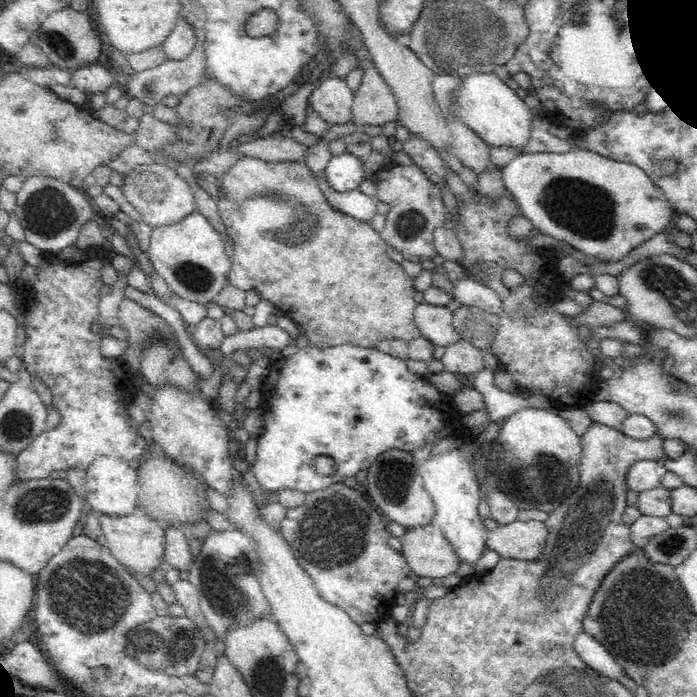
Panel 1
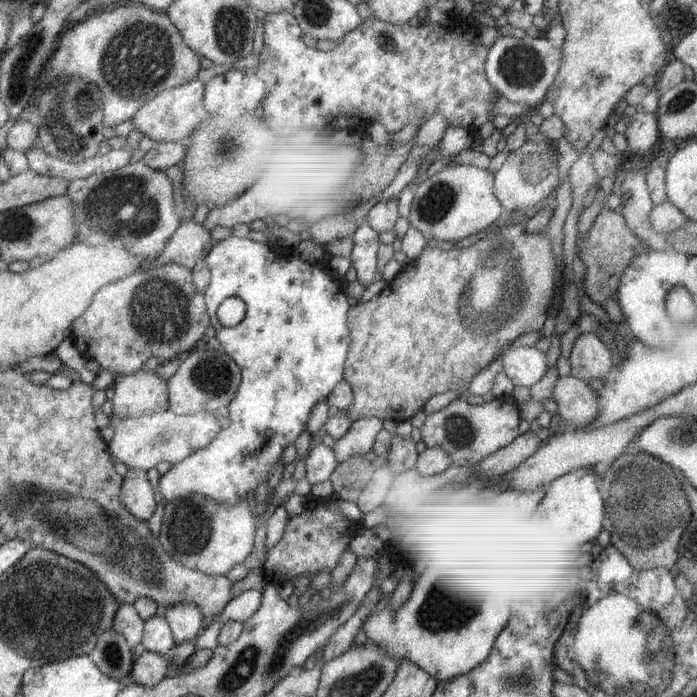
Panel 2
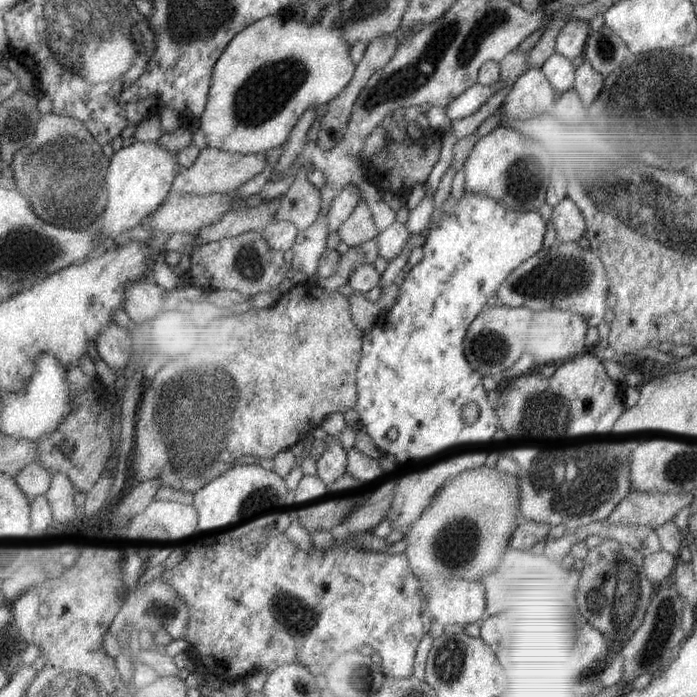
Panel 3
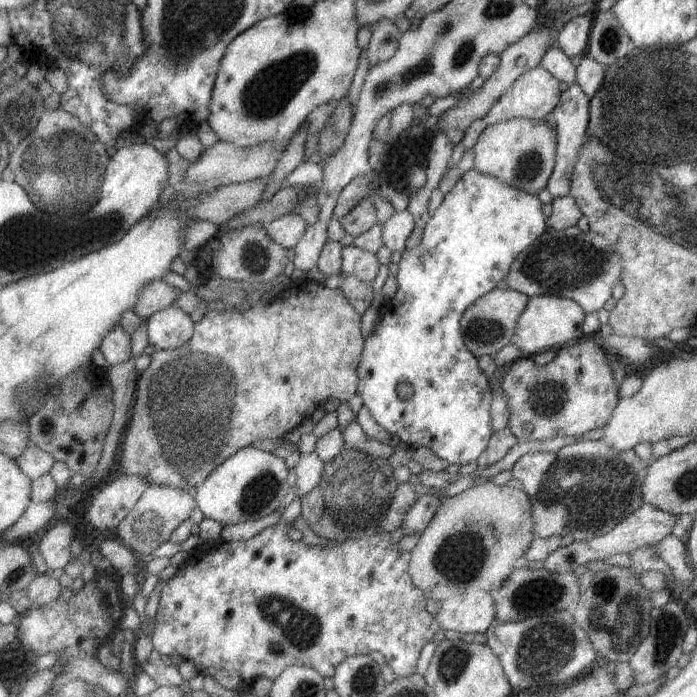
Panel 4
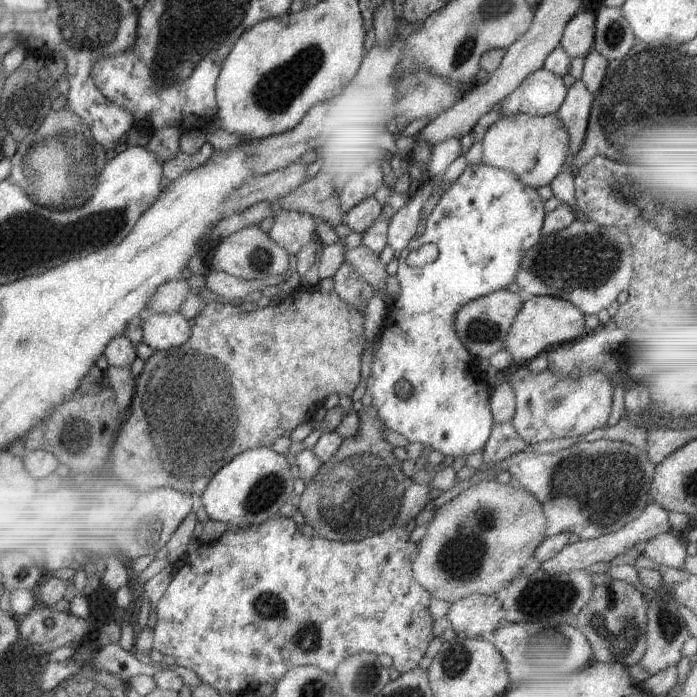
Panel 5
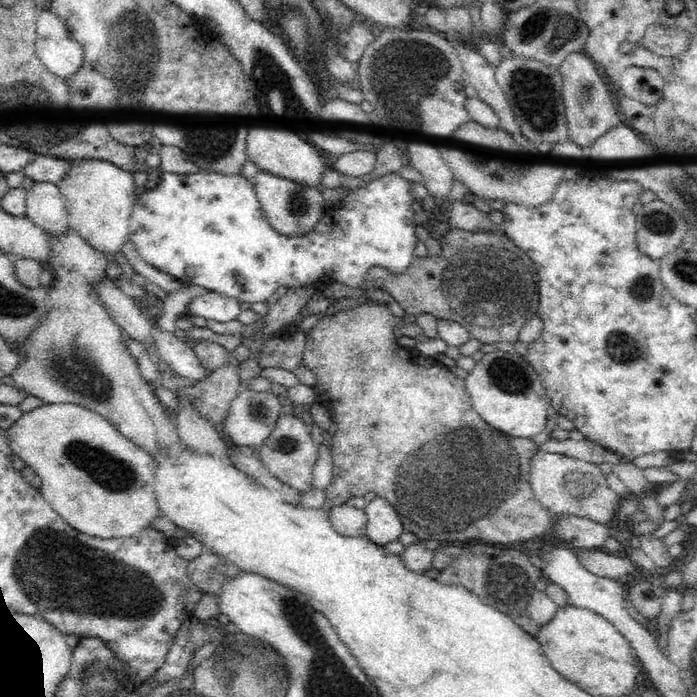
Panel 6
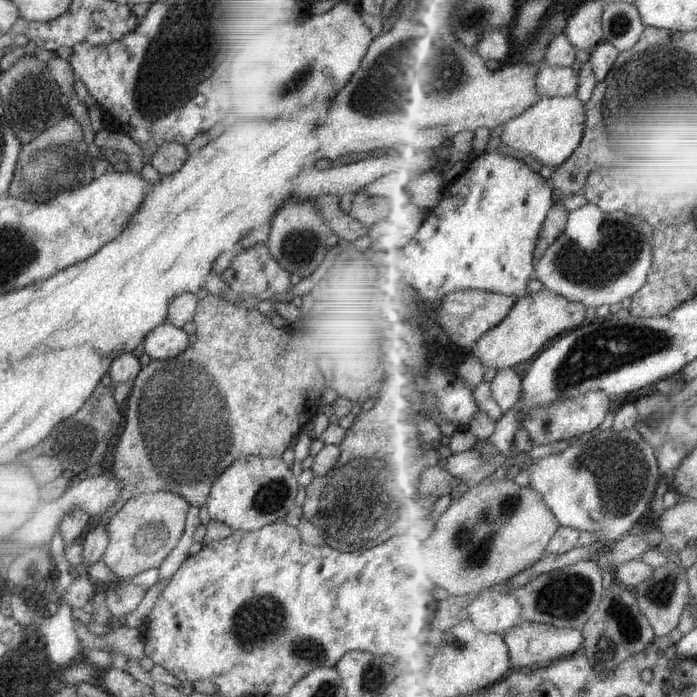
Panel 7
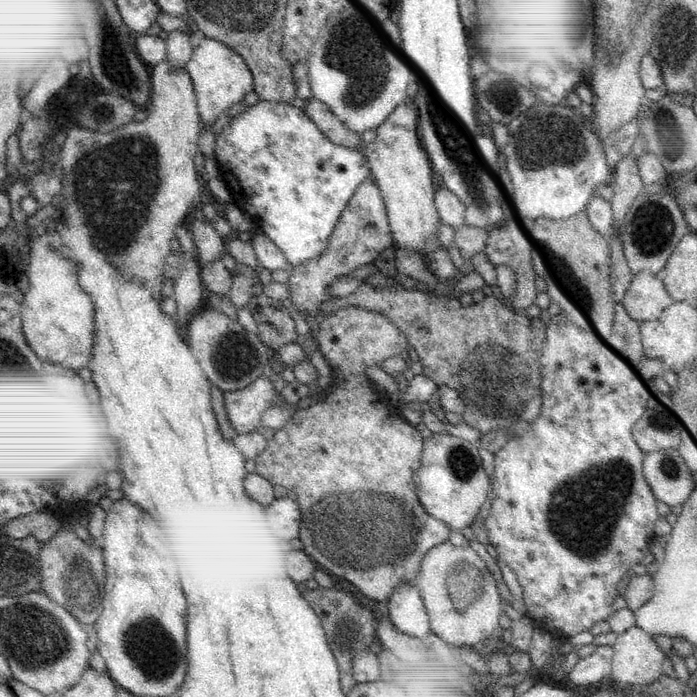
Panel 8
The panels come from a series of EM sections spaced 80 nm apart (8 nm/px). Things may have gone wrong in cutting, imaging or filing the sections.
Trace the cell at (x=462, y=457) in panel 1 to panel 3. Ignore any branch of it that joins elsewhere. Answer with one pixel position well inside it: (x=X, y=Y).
(x=565, y=277)

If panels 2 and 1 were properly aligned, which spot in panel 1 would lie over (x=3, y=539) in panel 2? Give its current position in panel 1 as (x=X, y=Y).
(x=581, y=668)

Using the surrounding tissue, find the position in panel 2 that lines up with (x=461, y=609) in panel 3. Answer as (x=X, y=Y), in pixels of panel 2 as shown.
(x=221, y=86)

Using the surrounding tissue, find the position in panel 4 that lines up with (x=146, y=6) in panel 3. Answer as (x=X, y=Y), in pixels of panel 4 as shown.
(x=146, y=3)

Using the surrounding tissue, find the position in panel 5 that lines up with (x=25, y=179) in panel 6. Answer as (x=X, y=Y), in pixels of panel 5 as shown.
(x=577, y=75)

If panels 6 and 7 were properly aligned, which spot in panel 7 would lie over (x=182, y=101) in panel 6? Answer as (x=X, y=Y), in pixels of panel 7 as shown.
(x=655, y=256)

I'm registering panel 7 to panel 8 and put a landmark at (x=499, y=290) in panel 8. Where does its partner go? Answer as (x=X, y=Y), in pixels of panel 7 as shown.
(x=444, y=461)

